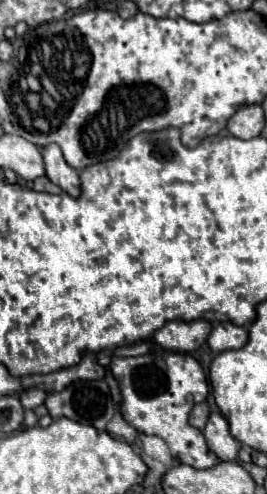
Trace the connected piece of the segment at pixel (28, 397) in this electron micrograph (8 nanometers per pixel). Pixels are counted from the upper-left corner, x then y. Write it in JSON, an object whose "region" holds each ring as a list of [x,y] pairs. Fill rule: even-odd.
{"region":[[[28,389],[28,391],[20,393],[20,403],[26,409],[36,409],[38,405],[44,403],[44,399],[46,399],[46,393],[42,389]]]}

